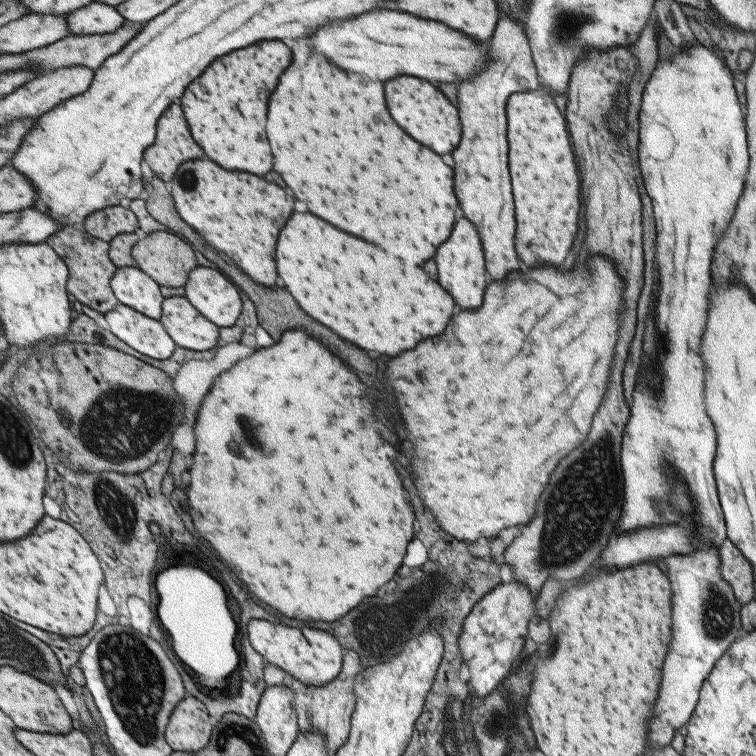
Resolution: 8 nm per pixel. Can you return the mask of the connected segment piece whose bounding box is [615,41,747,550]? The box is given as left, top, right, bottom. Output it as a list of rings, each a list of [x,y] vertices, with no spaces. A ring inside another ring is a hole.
[[[696,44],[684,46],[684,48],[676,48],[676,52],[670,58],[660,58],[651,71],[650,77],[644,84],[644,89],[641,95],[641,104],[638,112],[638,145],[637,145],[637,164],[642,181],[644,182],[644,190],[650,198],[650,203],[653,209],[653,218],[655,221],[656,230],[656,278],[657,292],[656,301],[654,302],[654,329],[656,330],[656,351],[654,354],[654,365],[652,366],[653,373],[659,377],[659,386],[657,388],[649,388],[647,384],[643,384],[641,380],[636,382],[633,393],[631,395],[631,403],[629,409],[629,423],[625,425],[625,430],[621,438],[621,468],[625,475],[625,496],[624,509],[621,512],[619,523],[616,524],[615,532],[622,534],[628,530],[637,530],[638,528],[651,528],[652,526],[661,525],[681,525],[687,530],[694,530],[698,532],[698,540],[704,546],[722,546],[726,538],[726,526],[721,514],[719,506],[718,494],[715,484],[715,479],[712,471],[713,459],[715,456],[715,429],[707,411],[705,411],[705,404],[703,404],[703,371],[705,365],[700,357],[700,342],[703,331],[705,330],[705,323],[707,320],[708,311],[708,294],[710,294],[710,284],[713,280],[710,278],[710,264],[712,261],[712,254],[714,246],[720,240],[723,231],[730,223],[733,216],[737,199],[741,196],[744,180],[747,174],[747,142],[745,142],[745,124],[743,124],[743,114],[741,114],[740,104],[735,100],[735,92],[733,92],[733,80],[731,78],[731,71],[725,68],[721,56],[717,54],[718,49],[707,50],[706,47]],[[672,468],[676,474],[680,474],[684,480],[685,486],[689,494],[693,497],[695,502],[695,512],[681,516],[681,512],[677,512],[671,504],[667,504],[670,500],[670,486],[668,485],[668,476],[666,470]]]

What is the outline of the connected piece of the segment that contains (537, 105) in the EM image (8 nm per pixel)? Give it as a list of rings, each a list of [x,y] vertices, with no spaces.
[[[541,88],[532,91],[514,92],[505,101],[506,141],[509,154],[509,176],[513,202],[515,202],[515,250],[519,260],[529,268],[537,268],[541,264],[561,266],[565,260],[571,242],[577,234],[579,220],[579,176],[575,158],[571,152],[568,128],[565,120],[553,104],[549,93]]]

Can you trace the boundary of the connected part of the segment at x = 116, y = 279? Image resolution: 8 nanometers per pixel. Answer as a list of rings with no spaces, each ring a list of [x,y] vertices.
[[[118,267],[112,278],[112,289],[121,303],[155,320],[159,320],[163,314],[159,285],[139,267]]]

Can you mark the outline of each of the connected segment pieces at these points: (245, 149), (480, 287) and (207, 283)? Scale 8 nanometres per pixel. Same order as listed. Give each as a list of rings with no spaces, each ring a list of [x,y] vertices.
[[[261,42],[253,44],[253,48],[221,56],[221,60],[213,62],[213,68],[205,68],[205,76],[199,76],[189,84],[189,92],[181,96],[181,108],[185,108],[189,128],[193,128],[193,136],[197,136],[197,144],[205,148],[209,160],[217,160],[221,168],[257,176],[271,170],[271,152],[265,138],[267,98],[289,62],[291,52],[283,42]]]
[[[467,218],[457,220],[457,228],[453,228],[453,236],[445,240],[441,245],[441,252],[433,258],[437,264],[437,282],[441,288],[449,292],[449,296],[455,300],[457,308],[476,309],[481,306],[485,288],[485,259],[481,246],[480,234],[476,226]]]
[[[194,268],[183,286],[185,297],[213,324],[233,326],[241,312],[237,288],[217,270]]]

